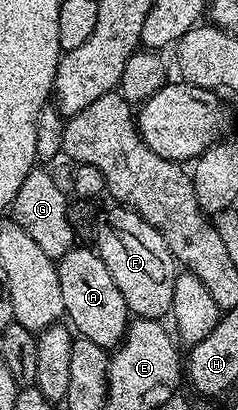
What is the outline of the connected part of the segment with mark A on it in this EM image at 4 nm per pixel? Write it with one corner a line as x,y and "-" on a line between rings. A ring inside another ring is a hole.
76,246
57,261
63,311
66,319
68,321
71,319
70,327
79,336
89,338
89,342
97,342
97,346
111,350
127,332
129,323
127,303
125,298
121,298
121,290
117,290
117,282
113,282
113,274
109,274
98,252
87,248

